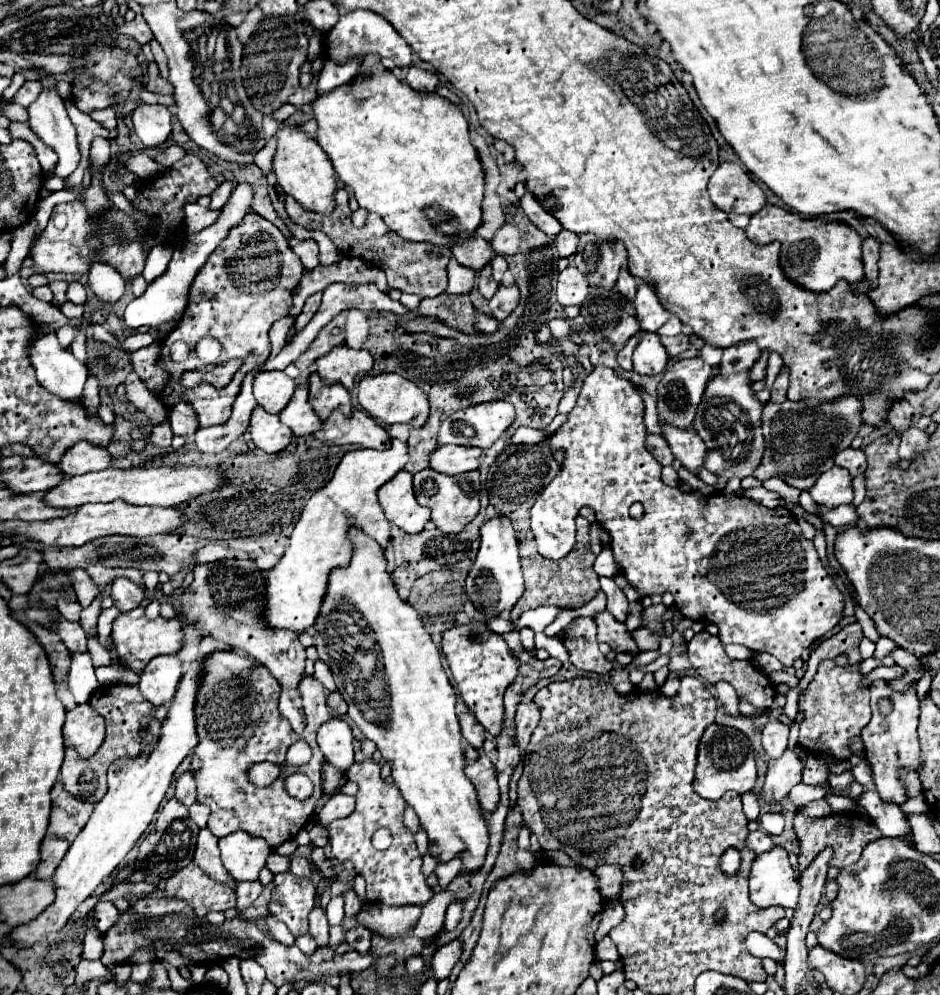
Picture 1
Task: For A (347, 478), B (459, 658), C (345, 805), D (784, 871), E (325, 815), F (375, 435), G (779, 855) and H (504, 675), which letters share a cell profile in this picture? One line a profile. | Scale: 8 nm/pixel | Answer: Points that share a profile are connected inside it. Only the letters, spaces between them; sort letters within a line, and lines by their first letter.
A
B H
C E
D G
F

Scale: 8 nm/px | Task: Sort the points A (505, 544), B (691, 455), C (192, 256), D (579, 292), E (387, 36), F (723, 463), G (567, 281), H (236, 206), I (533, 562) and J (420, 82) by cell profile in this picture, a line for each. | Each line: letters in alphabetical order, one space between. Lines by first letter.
A
B
C H
D G
E
F
I
J

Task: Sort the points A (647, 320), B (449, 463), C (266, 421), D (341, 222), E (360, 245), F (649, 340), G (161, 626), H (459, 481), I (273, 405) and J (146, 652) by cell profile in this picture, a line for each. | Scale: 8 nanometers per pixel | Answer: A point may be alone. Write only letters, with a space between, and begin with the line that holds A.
A
B
C
D E
F
G J
H
I

